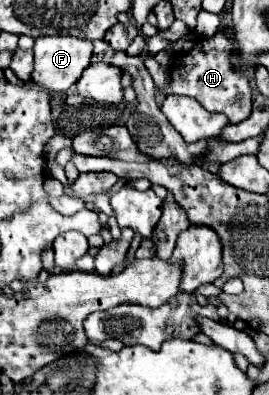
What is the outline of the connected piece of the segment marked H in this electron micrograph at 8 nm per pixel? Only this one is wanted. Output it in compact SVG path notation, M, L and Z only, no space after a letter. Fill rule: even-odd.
M216 33L212 37L198 37L194 47L178 55L170 67L170 87L164 89L164 95L188 95L196 99L206 111L224 113L230 123L240 123L250 117L252 111L252 89L248 77L242 73L236 57L234 45L224 33Z

